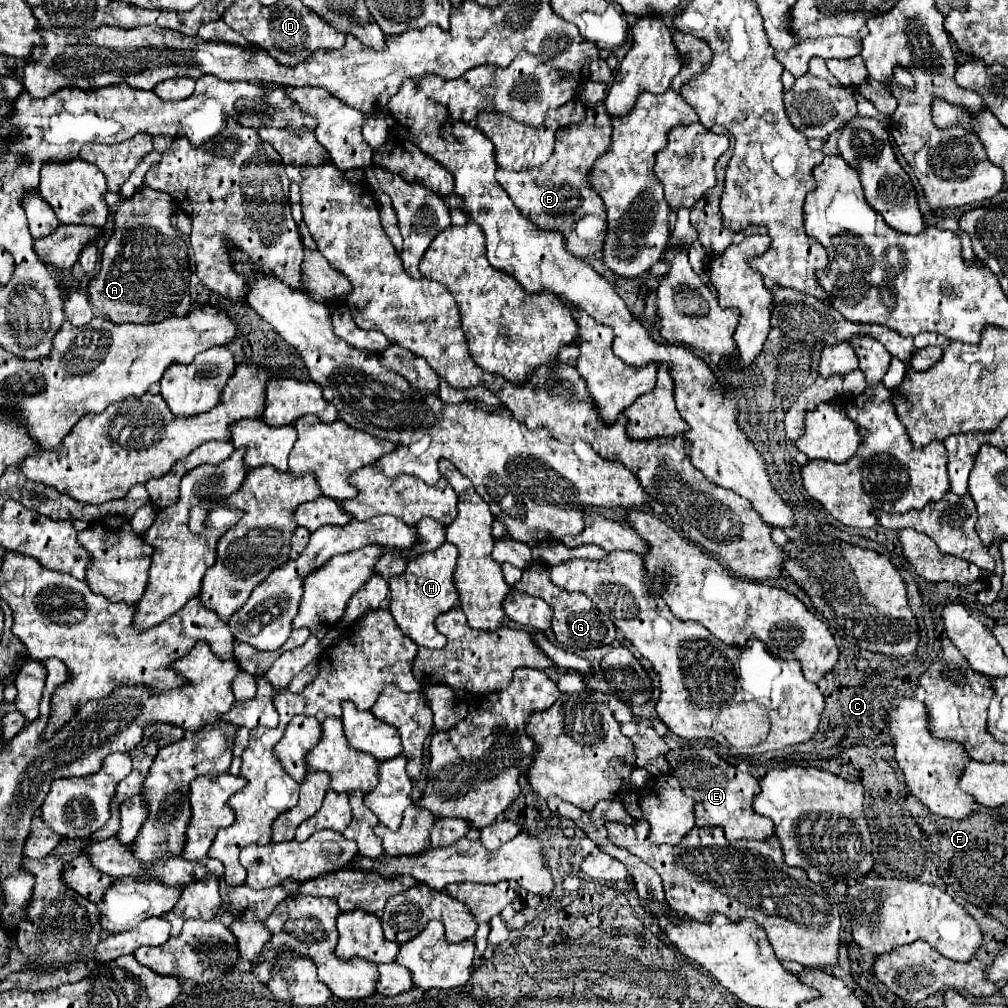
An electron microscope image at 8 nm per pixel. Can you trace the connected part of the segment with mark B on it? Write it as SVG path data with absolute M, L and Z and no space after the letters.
M603 101L587 109L583 123L575 123L557 131L557 143L553 157L541 165L527 171L497 171L497 181L513 199L515 207L539 229L559 231L565 237L567 249L577 257L595 255L603 247L605 239L605 205L601 197L591 189L587 181L587 171L593 167L595 159L609 149L611 137L611 117L607 117Z

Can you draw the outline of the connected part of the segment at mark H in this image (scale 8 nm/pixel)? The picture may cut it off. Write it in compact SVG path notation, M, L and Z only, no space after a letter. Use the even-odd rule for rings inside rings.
M443 543L433 553L417 555L407 563L407 571L403 575L389 579L391 601L389 609L399 629L413 639L421 647L441 649L445 645L445 637L435 629L435 617L439 613L451 611L459 605L459 593L453 585L453 571L457 565L457 549L451 543Z

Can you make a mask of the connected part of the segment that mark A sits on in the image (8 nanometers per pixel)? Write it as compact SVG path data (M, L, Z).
M141 187L133 197L129 197L127 201L123 201L123 205L119 205L117 213L115 213L115 225L113 225L113 235L111 239L107 241L105 249L103 249L103 255L101 255L101 271L89 281L89 301L91 305L95 307L95 311L103 317L107 317L109 321L113 323L157 323L157 321L163 321L163 319L169 319L171 315L187 315L189 313L189 307L191 307L191 301L189 301L189 257L187 257L187 245L181 237L181 233L177 229L171 227L169 223L169 217L173 213L173 199L169 193L163 193L163 191L155 191L155 189L147 189L147 187Z

